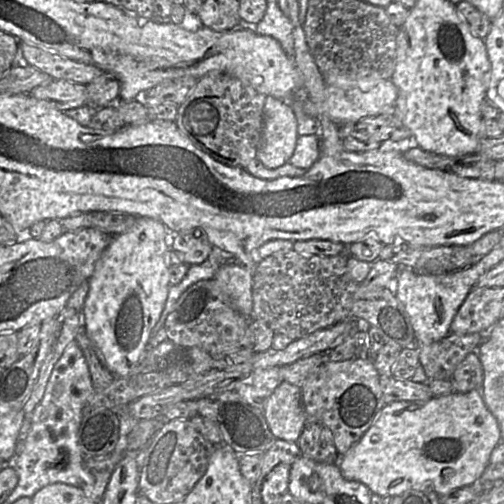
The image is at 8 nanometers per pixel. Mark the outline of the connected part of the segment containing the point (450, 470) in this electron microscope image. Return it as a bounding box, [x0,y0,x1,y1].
[338,391,500,497]

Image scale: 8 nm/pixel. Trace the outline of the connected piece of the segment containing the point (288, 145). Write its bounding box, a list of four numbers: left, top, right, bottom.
[257,96,297,168]

